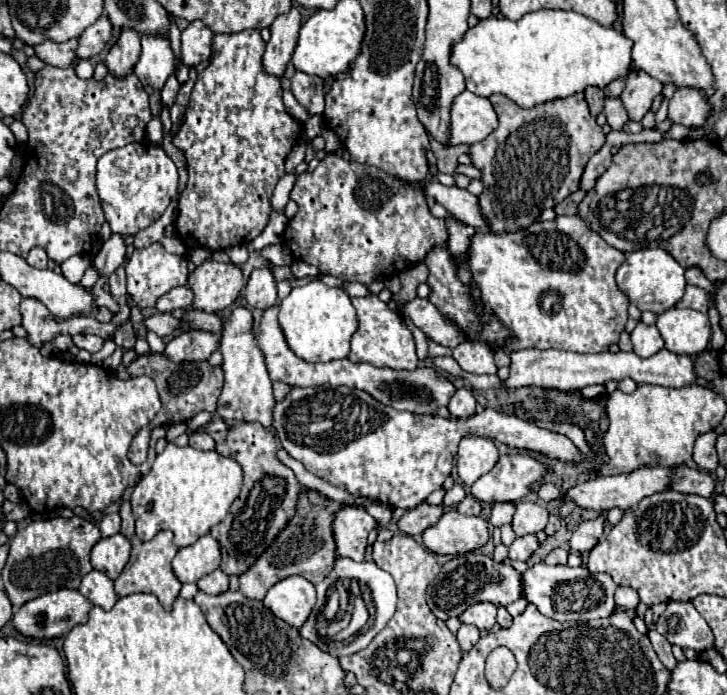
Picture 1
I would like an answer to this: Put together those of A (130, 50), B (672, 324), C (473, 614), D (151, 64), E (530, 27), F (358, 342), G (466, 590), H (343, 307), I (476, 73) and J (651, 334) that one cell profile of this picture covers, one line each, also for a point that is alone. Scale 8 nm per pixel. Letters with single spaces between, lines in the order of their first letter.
A
B
C
D
E I
F
G
H
J

